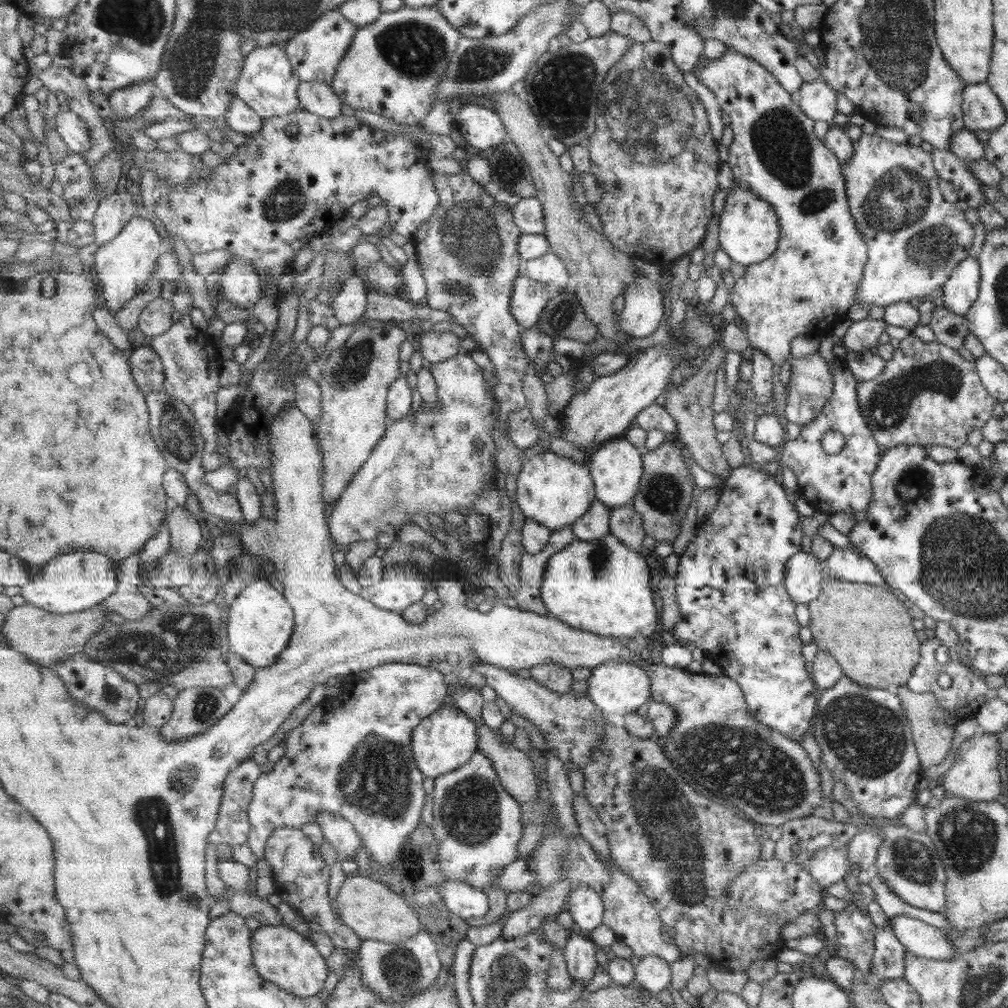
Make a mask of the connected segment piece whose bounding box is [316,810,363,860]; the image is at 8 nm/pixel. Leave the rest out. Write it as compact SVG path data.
M322 810L316 822L321 825L324 838L334 846L339 860L352 860L363 846L362 836L344 816Z

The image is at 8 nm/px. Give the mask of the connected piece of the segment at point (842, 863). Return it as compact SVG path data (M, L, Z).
M831 846L818 848L809 857L807 871L811 878L825 890L825 888L837 880L843 880L846 872L849 872L849 864L844 857L842 849Z

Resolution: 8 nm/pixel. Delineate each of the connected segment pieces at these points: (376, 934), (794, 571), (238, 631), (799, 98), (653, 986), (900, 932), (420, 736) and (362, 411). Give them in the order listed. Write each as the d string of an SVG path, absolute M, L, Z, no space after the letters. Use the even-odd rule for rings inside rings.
M345 876L336 898L336 910L344 923L353 928L362 940L401 943L415 937L423 930L418 911L407 904L403 896L395 894L385 884L365 876Z
M797 551L784 564L785 590L794 604L807 604L817 598L825 569L810 552Z
M267 578L252 582L248 584L230 604L227 627L229 650L237 653L237 655L245 659L247 664L251 664L251 667L255 667L256 670L271 667L275 662L278 662L279 656L290 645L291 638L294 637L294 626L294 607L290 605L285 595L277 592Z
M803 81L794 99L799 110L811 120L824 120L831 124L835 109L835 91L824 81Z
M648 956L640 959L636 964L636 977L644 988L648 988L653 995L663 992L670 986L672 970L670 963L660 956Z
M905 915L892 916L890 922L895 939L905 947L907 953L936 961L955 958L951 938L926 922Z
M454 705L442 706L431 717L425 718L414 731L412 746L419 770L436 779L442 774L461 768L477 753L479 727L475 720Z
M386 322L381 328L361 326L353 332L345 345L335 349L331 354L319 362L321 380L318 385L322 390L323 414L319 427L315 427L316 437L322 450L324 475L323 498L325 502L337 502L346 492L353 478L359 474L363 464L372 456L372 450L385 436L391 419L387 412L388 393L391 385L400 377L399 352L401 344L405 342L403 328L397 328L392 322Z

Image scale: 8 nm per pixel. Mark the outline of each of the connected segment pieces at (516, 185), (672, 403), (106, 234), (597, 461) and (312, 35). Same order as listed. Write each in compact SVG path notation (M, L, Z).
M508 139L503 146L497 146L489 156L489 165L496 184L503 184L503 189L522 199L536 197L537 188L529 165L513 141Z
M699 370L694 375L686 378L678 387L671 383L668 386L667 398L664 407L676 418L678 430L673 436L686 448L691 454L691 459L695 464L709 472L716 474L724 481L730 473L730 465L726 462L722 450L719 450L719 441L713 438L713 424L709 420L709 404L711 404L711 390L713 390L713 372L703 372Z
M124 189L102 197L98 212L92 221L96 244L101 247L119 237L123 227L138 216L140 211L133 200L133 194Z
M625 437L615 438L597 447L594 452L589 455L589 462L590 471L591 474L593 474L596 484L596 498L611 508L630 506L634 496L641 490L642 481L645 476L645 453L643 450L635 446L634 443Z
M336 8L311 21L307 27L286 43L285 49L294 71L300 79L307 82L324 82L332 84L338 66L353 44L355 33L360 26L349 18L345 18L341 10Z

